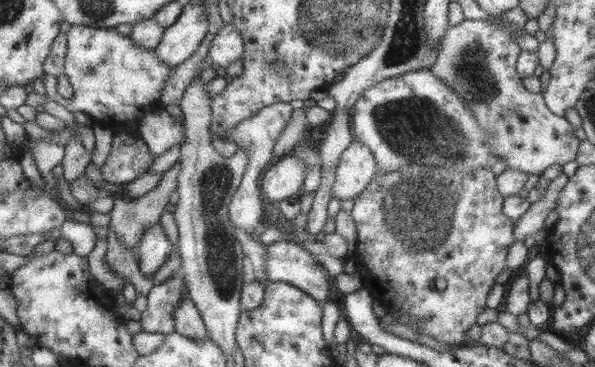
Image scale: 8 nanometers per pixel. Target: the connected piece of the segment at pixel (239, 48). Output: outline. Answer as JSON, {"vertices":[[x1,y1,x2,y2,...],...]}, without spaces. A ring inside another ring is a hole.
{"vertices":[[224,24,216,34,211,47,211,59,215,67,227,69,232,63,243,59,246,45,242,33,232,24]]}

